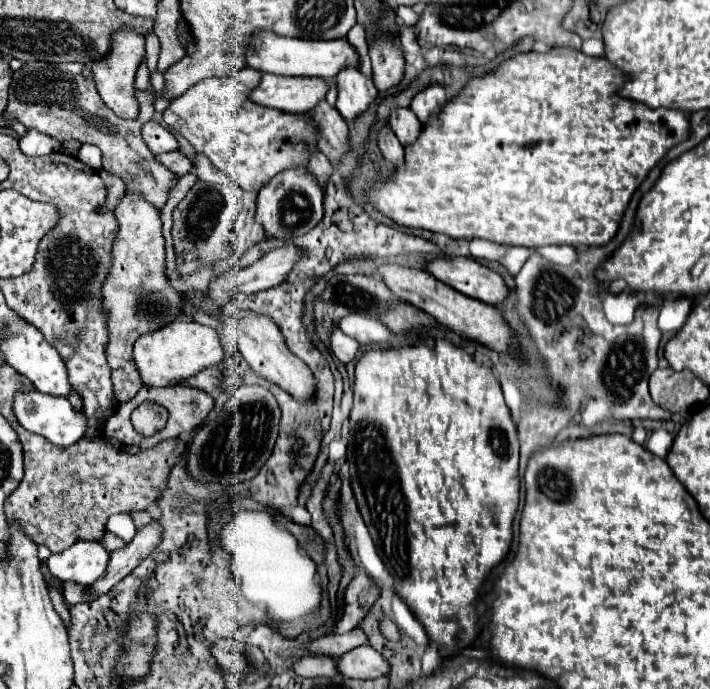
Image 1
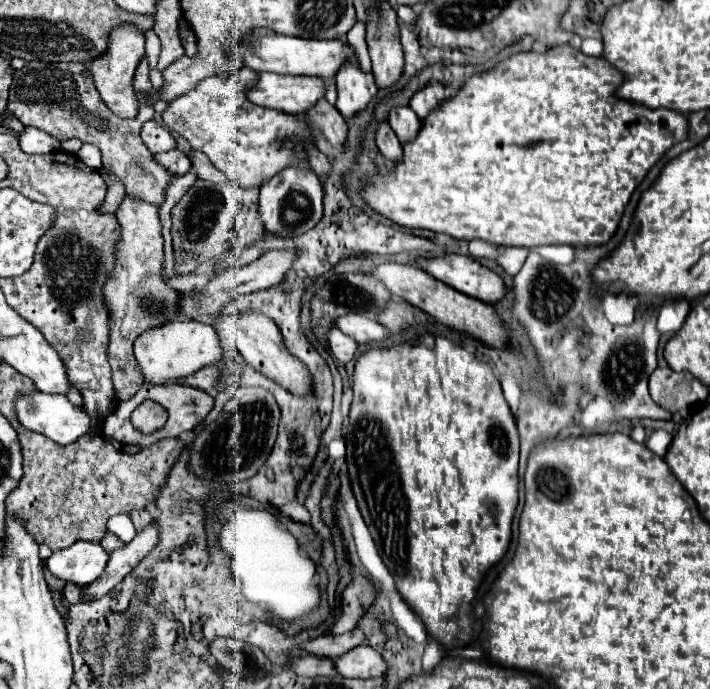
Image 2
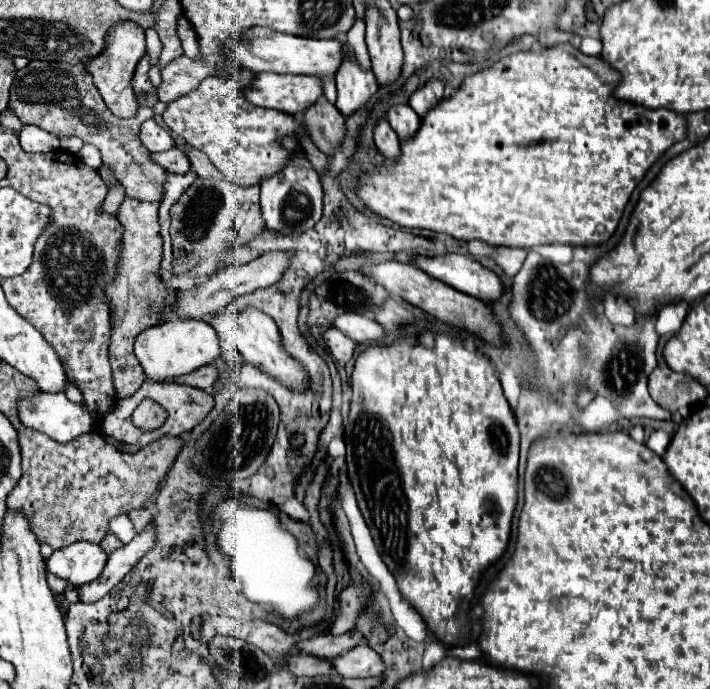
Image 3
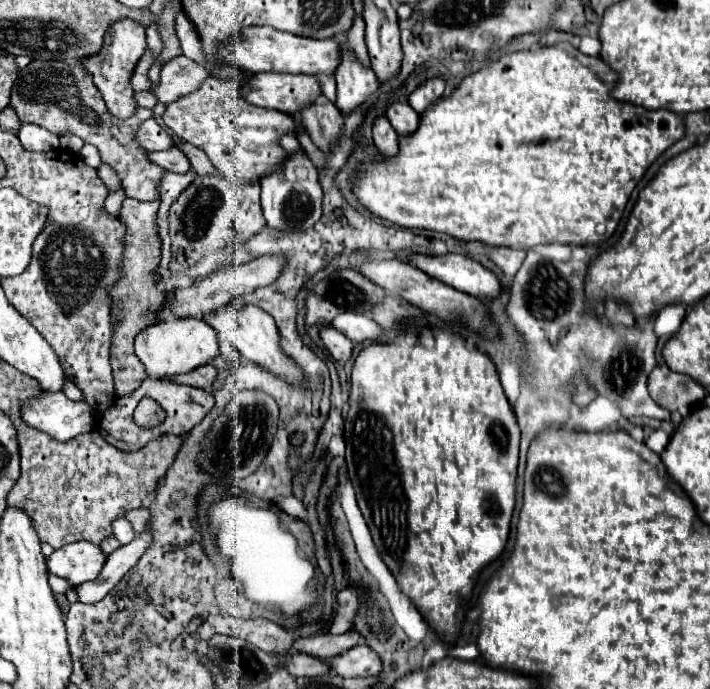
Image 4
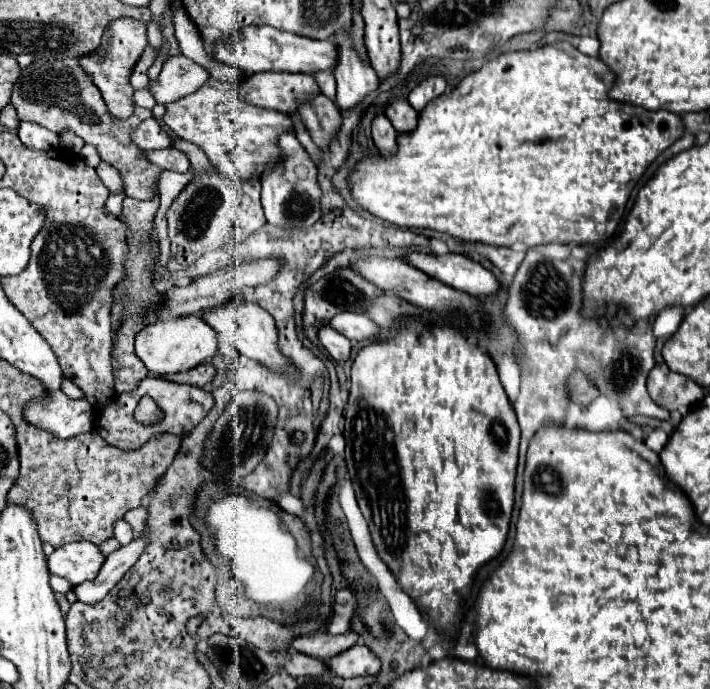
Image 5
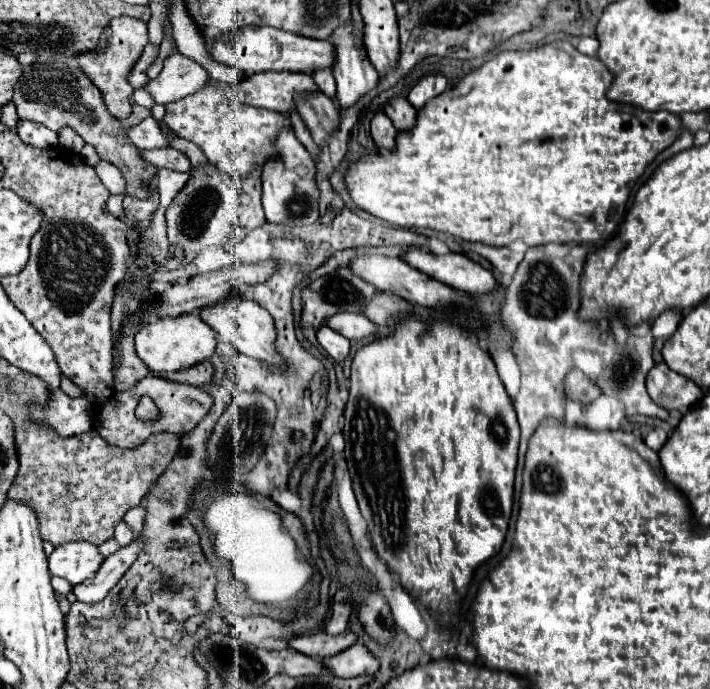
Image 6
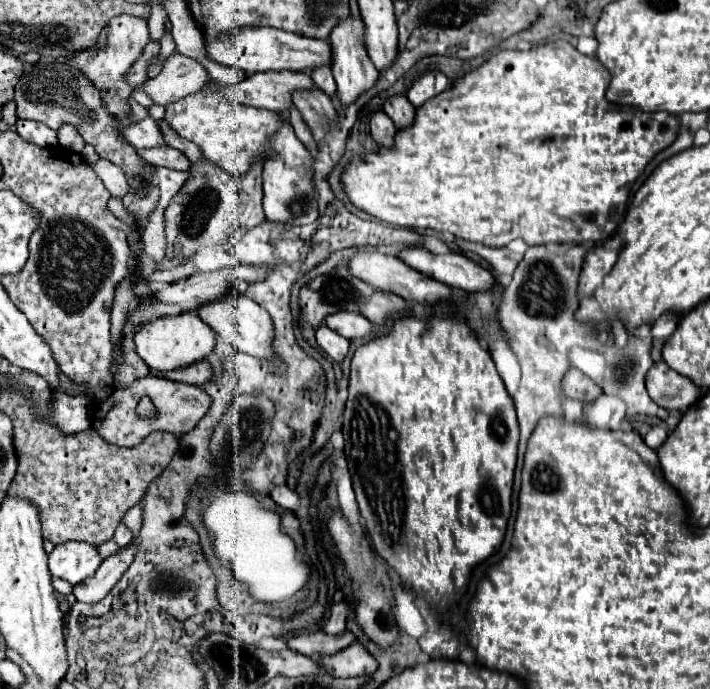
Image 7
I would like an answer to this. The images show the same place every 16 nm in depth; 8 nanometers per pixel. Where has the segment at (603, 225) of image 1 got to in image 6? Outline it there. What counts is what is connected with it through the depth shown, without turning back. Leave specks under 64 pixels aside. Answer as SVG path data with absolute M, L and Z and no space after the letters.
M556 40L554 44L544 44L526 52L500 52L498 56L488 60L482 68L466 74L450 92L432 98L426 104L426 108L418 110L416 126L408 132L398 132L394 152L366 154L360 160L356 160L346 174L348 192L362 210L394 226L430 228L436 232L448 232L454 238L466 242L480 242L488 246L508 246L514 240L522 240L526 246L540 246L550 242L558 242L558 244L604 242L614 234L616 226L620 224L628 196L636 180L644 174L646 166L680 136L680 128L682 128L680 116L672 112L666 110L646 112L642 108L608 100L606 92L612 86L612 80L614 80L612 72L604 64L600 64L598 58L578 52L568 40Z

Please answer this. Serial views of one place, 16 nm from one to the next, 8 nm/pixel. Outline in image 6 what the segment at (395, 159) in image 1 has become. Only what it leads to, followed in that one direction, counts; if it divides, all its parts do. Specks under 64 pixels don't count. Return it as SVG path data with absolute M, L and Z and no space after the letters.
M376 114L374 118L372 118L372 138L374 138L374 142L376 142L376 146L380 148L380 150L394 150L396 148L396 128L392 126L392 122L388 120L388 116L386 114Z

